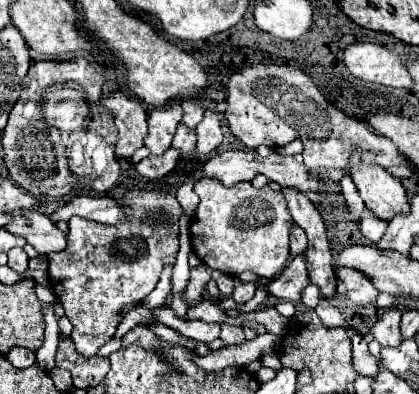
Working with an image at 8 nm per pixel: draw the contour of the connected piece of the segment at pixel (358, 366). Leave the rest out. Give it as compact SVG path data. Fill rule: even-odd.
M351 332L353 342L353 366L361 376L377 376L379 374L379 360L369 352L365 338L359 332Z

